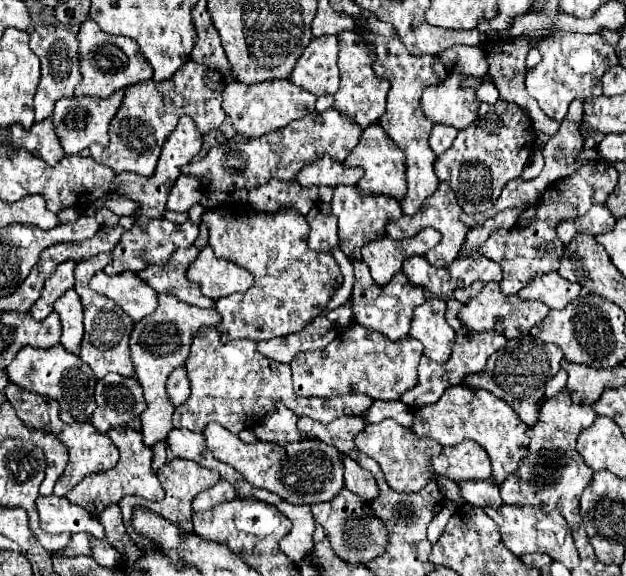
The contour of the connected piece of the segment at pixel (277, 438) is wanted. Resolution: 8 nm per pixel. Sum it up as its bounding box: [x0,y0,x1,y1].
[255,405,309,443]

